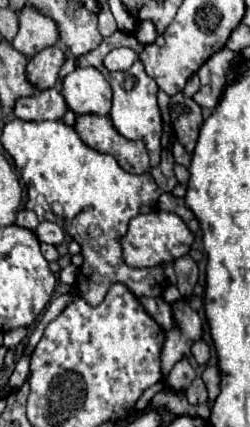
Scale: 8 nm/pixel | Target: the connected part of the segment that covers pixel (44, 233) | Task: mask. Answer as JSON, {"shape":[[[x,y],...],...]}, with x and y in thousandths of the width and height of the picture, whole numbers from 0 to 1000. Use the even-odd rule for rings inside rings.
{"shape":[[[164,520],[156,534],[140,539],[140,548],[148,548],[148,557],[164,567],[212,571],[212,576],[244,571],[252,557],[260,557],[260,539],[236,525],[220,525],[220,520]]]}

